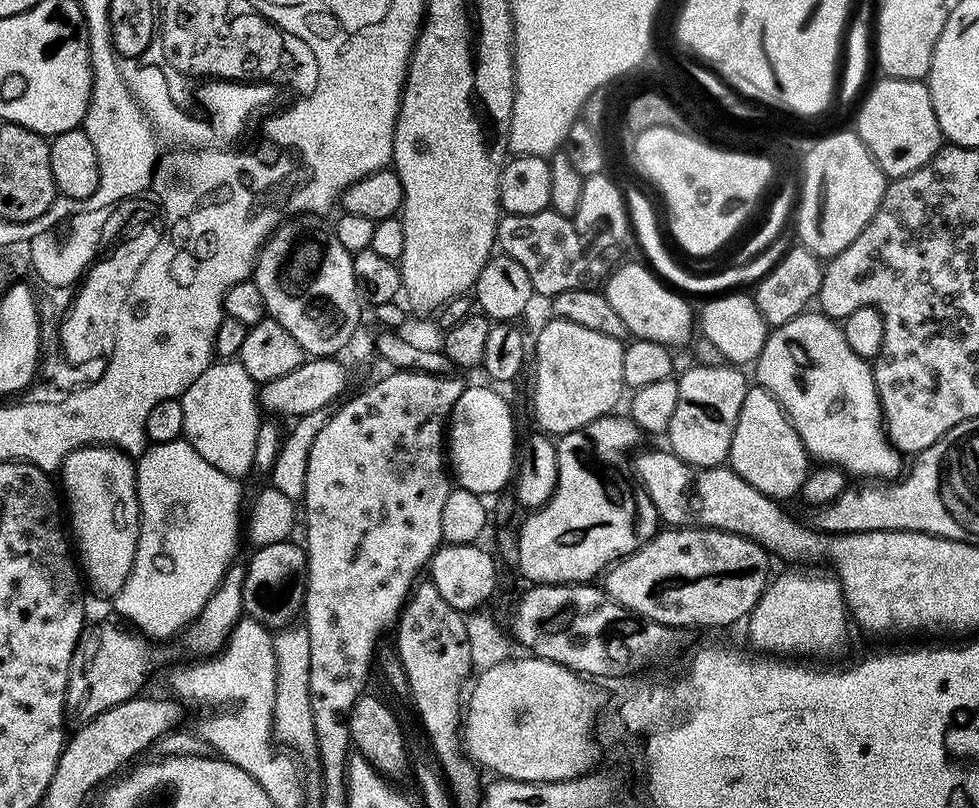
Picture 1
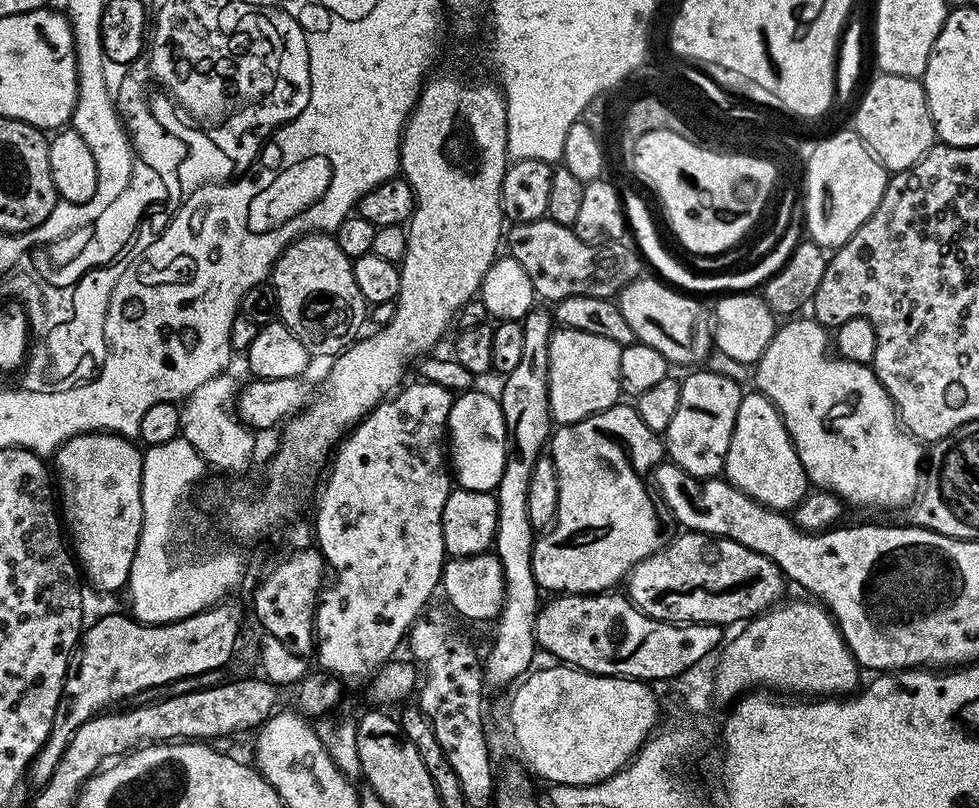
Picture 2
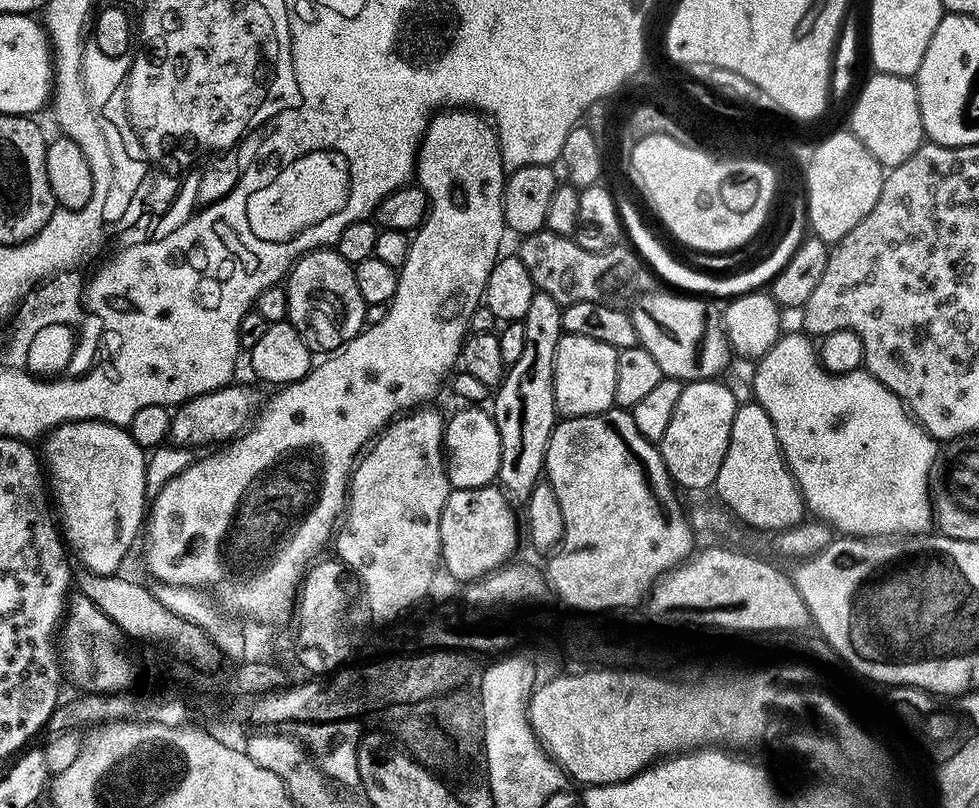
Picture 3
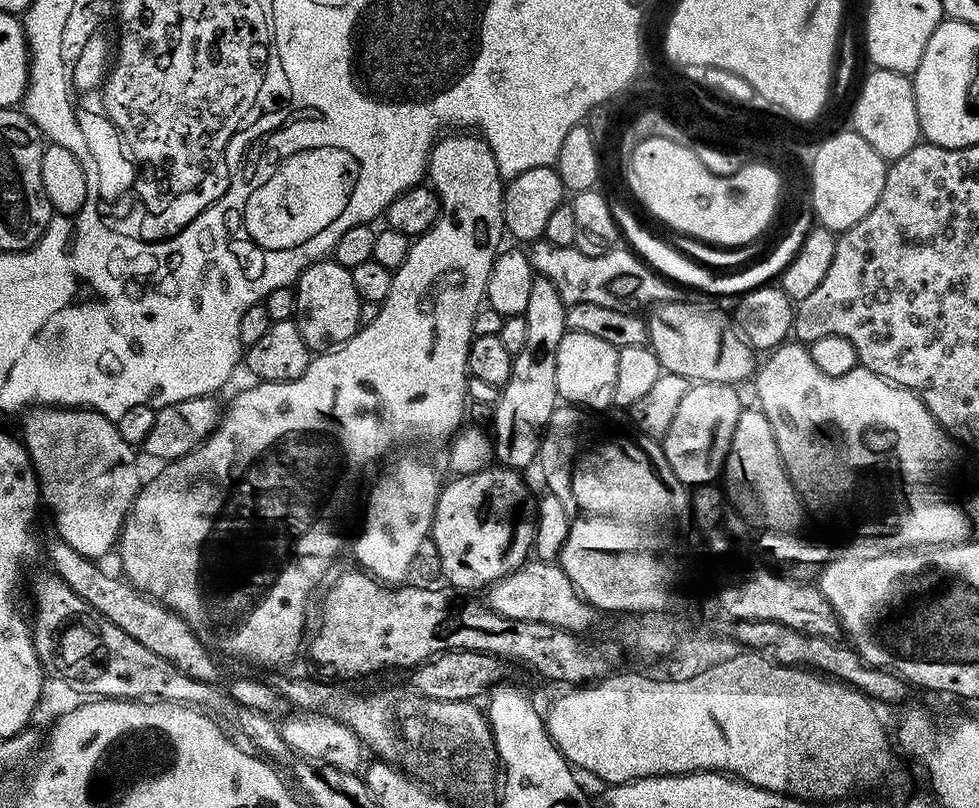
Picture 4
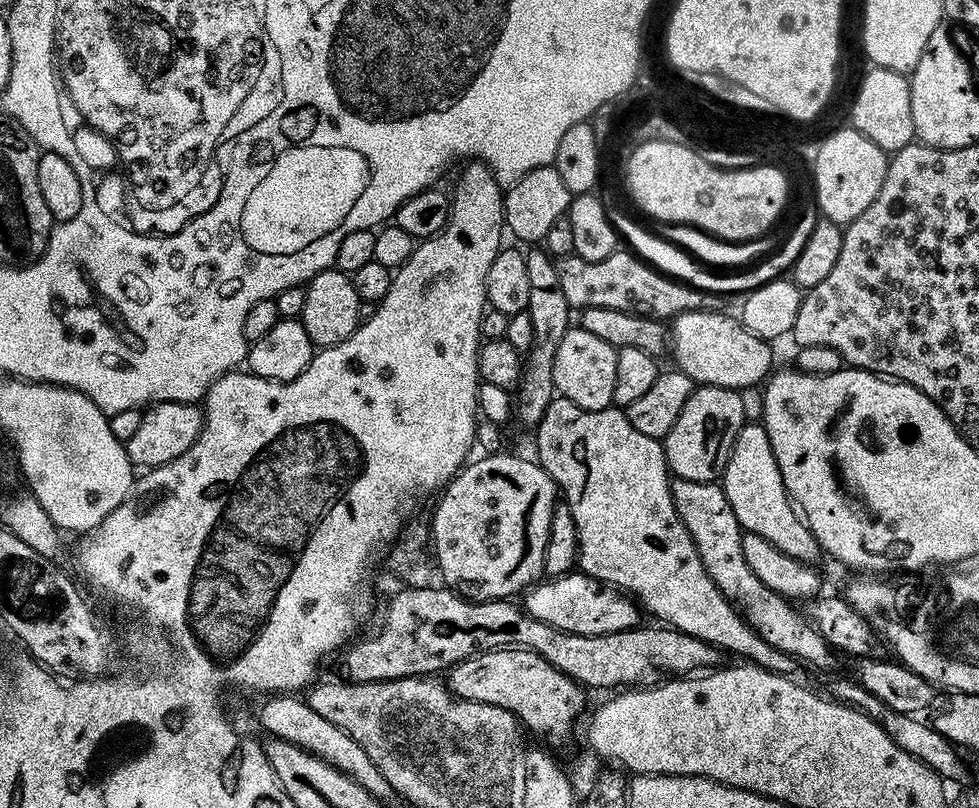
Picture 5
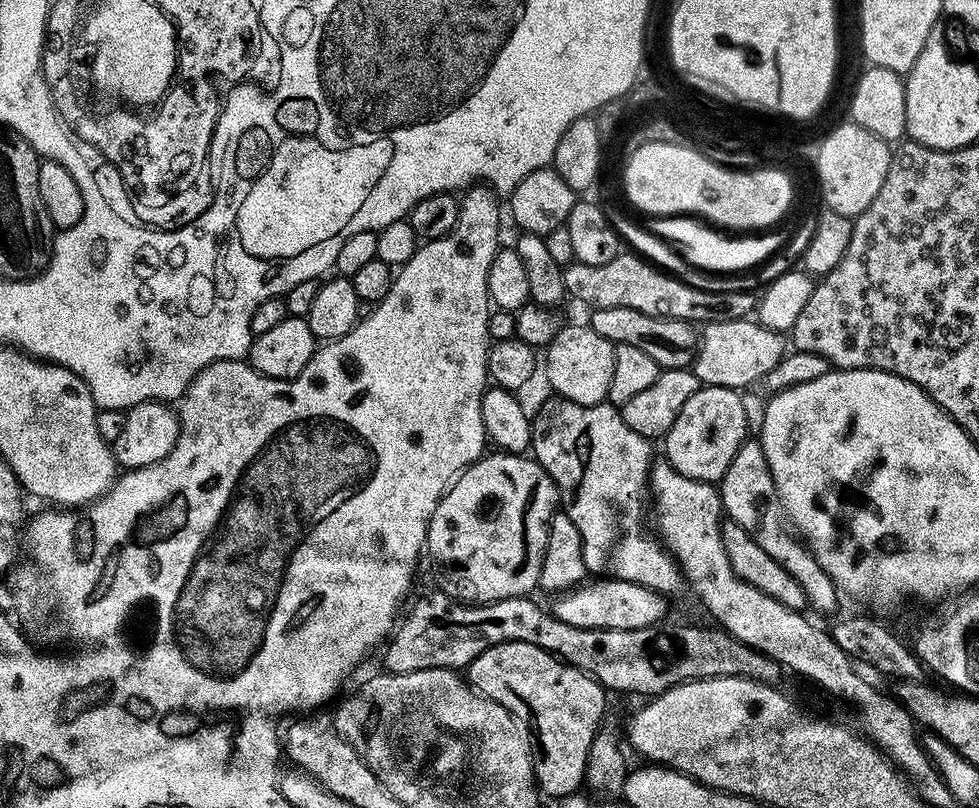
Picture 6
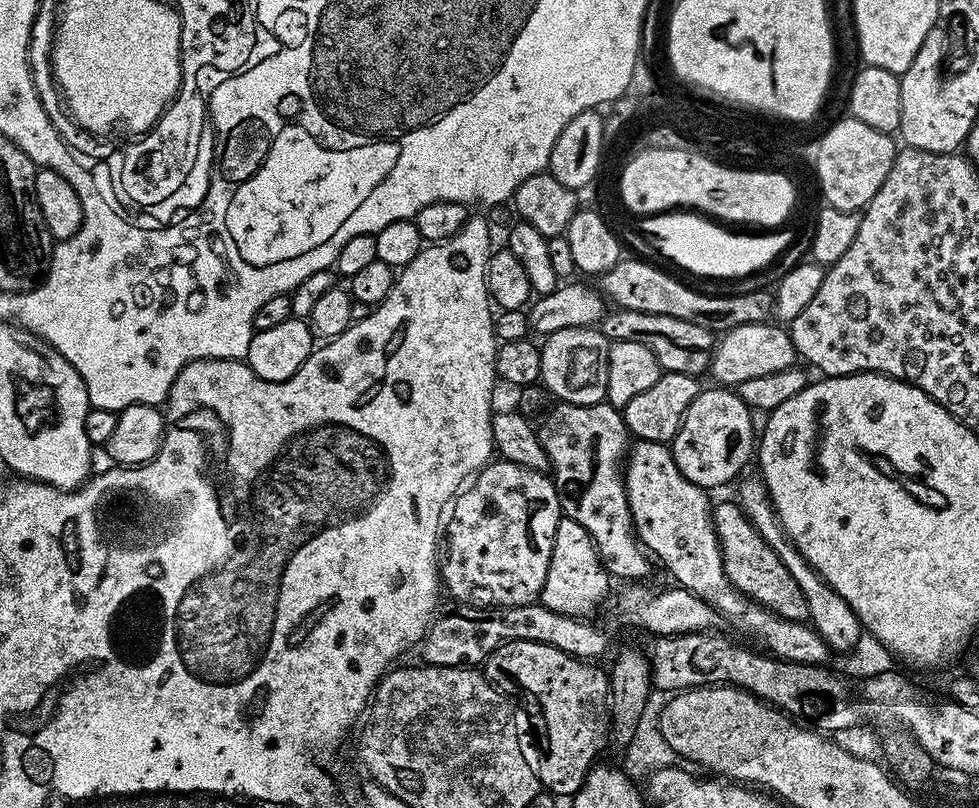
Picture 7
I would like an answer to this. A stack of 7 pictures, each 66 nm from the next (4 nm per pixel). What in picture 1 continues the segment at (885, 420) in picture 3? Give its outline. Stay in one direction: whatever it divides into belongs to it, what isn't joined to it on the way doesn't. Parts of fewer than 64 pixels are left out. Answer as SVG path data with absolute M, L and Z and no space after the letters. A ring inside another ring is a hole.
M805 310L799 316L795 316L790 322L773 327L768 333L766 342L760 351L760 357L754 362L756 368L755 383L759 387L764 388L772 393L772 397L780 403L780 407L784 409L788 415L788 421L792 423L792 429L796 432L798 438L804 443L804 451L813 461L819 462L824 466L839 468L845 473L853 472L856 478L875 478L880 482L888 482L893 478L899 477L902 472L900 468L901 453L897 452L888 442L888 434L884 430L884 422L880 410L880 399L876 393L876 383L872 377L872 365L867 360L863 360L858 354L854 354L854 350L850 350L850 346L844 337L844 329L831 316L821 314L816 310Z

